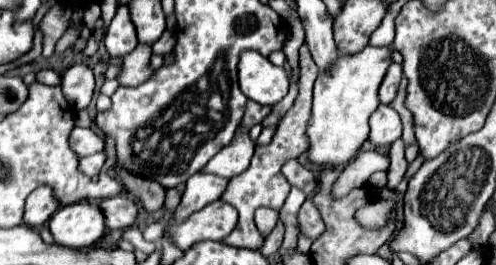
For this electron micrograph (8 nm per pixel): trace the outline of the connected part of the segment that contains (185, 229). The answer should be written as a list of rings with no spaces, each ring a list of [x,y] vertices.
[[[212,201],[204,209],[196,211],[188,221],[180,225],[166,227],[166,233],[172,237],[172,241],[182,249],[190,249],[198,241],[222,241],[226,235],[232,233],[232,229],[238,223],[238,213],[232,205],[224,201]]]

